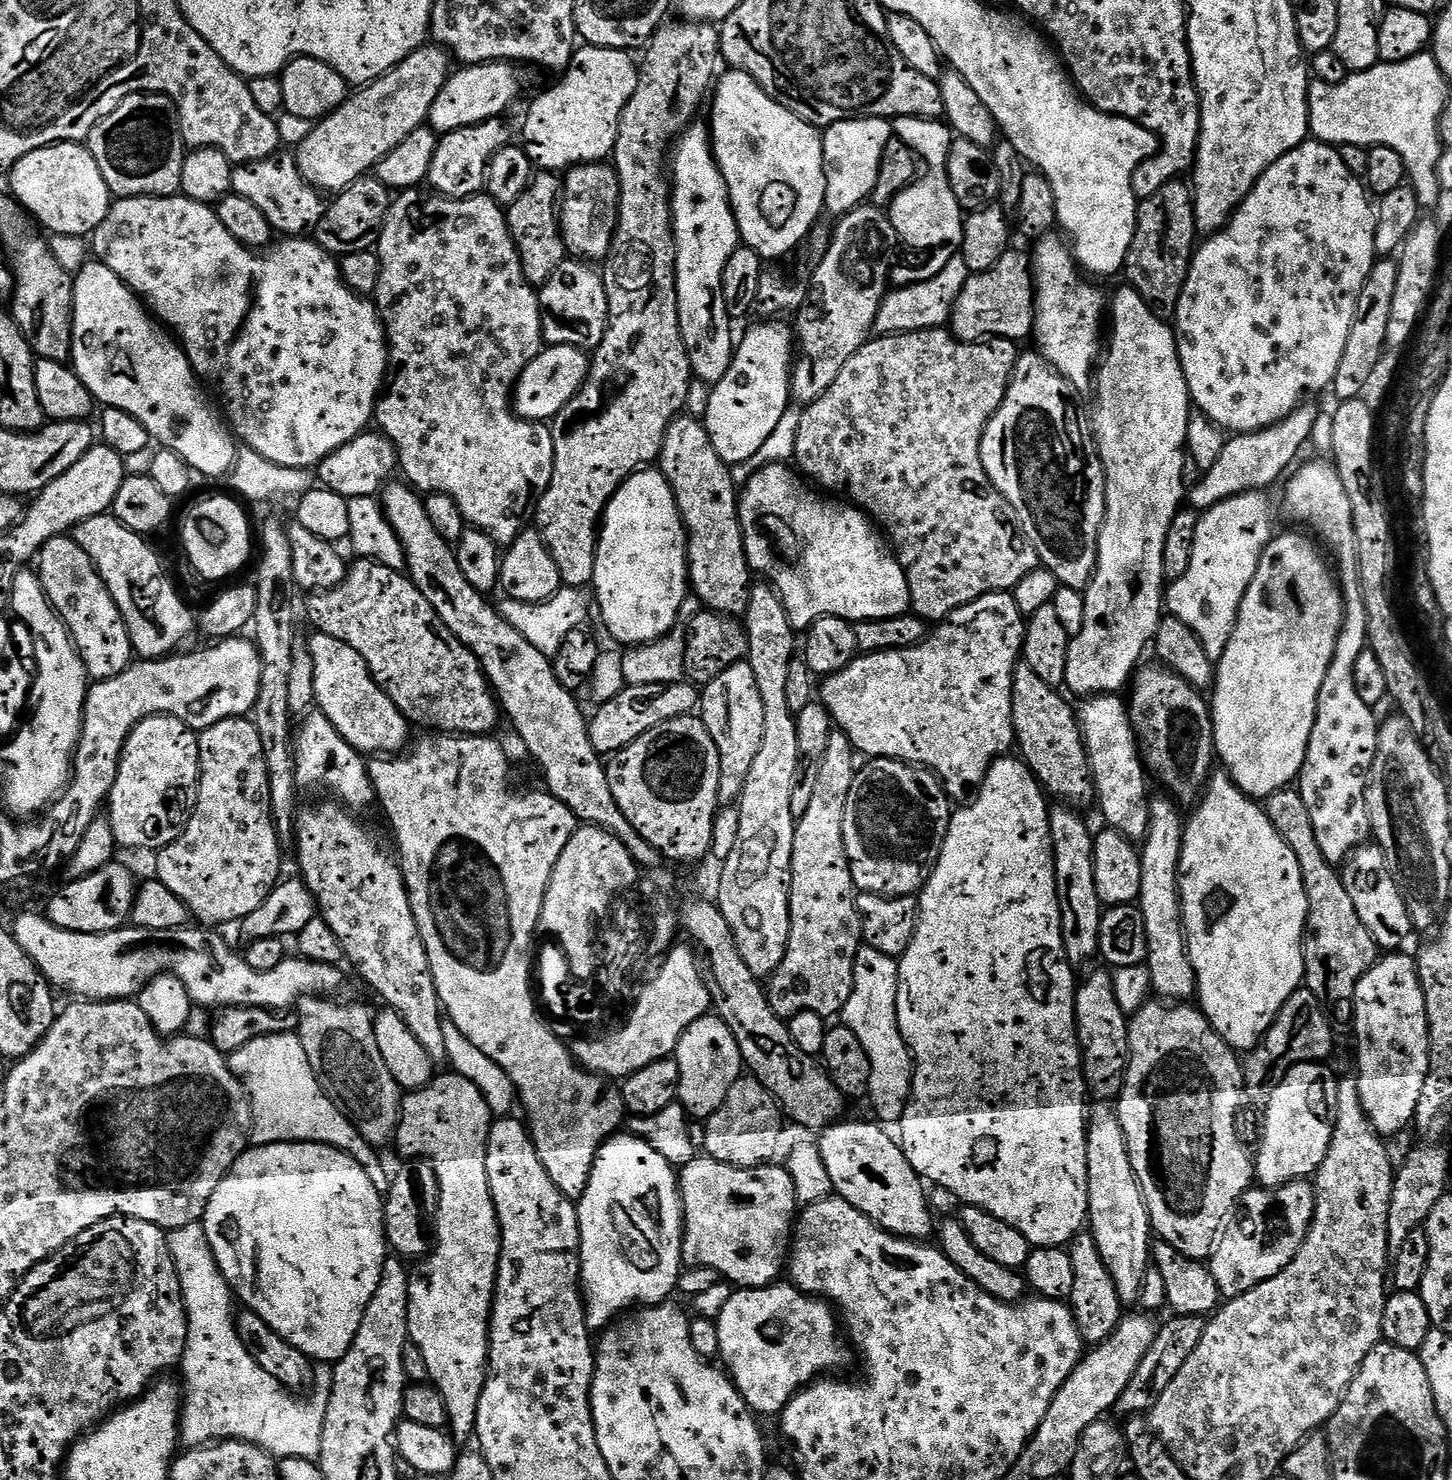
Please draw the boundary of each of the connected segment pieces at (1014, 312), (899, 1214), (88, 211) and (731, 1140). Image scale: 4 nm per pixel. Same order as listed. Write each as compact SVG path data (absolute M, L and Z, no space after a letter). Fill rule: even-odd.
M1010 250L1002 254L1000 261L988 272L969 275L968 281L962 286L955 304L952 305L950 331L958 340L983 340L1001 336L1007 340L1023 341L1023 336L1032 333L1032 313L1034 311L1034 281L1032 265L1027 251Z
M852 1120L849 1124L837 1122L831 1128L823 1129L818 1138L819 1150L822 1162L825 1163L826 1171L830 1174L832 1191L840 1199L850 1202L854 1210L862 1210L866 1218L870 1218L879 1228L885 1228L887 1232L893 1232L896 1236L902 1236L910 1240L921 1242L929 1239L928 1235L933 1235L934 1220L932 1224L932 1212L928 1209L928 1200L924 1197L925 1181L910 1166L906 1154L900 1148L899 1143L888 1132L883 1132L881 1125L876 1122L872 1124L859 1124Z
M80 142L52 144L26 154L12 168L11 180L11 195L29 217L41 229L49 228L49 233L58 236L87 237L103 222L114 203L98 162L94 162L90 149Z
M744 1074L734 1082L734 1086L730 1086L730 1094L726 1094L722 1106L718 1106L718 1110L714 1110L714 1114L708 1117L704 1124L706 1142L703 1151L726 1166L762 1168L777 1159L775 1156L780 1148L780 1131L783 1130L784 1124L786 1125L786 1120L780 1111L780 1105L766 1090L766 1086L762 1086L762 1082L758 1082L755 1076Z

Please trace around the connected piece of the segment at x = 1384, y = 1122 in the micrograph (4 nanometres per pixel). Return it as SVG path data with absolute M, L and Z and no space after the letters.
M1404 954L1381 955L1379 959L1377 959L1376 965L1374 965L1374 967L1358 982L1356 995L1354 997L1354 1005L1356 1004L1356 1032L1360 1035L1356 1040L1356 1064L1360 1067L1360 1073L1355 1073L1354 1079L1358 1086L1358 1094L1362 1098L1362 1108L1366 1114L1366 1118L1372 1124L1372 1129L1382 1138L1398 1134L1399 1131L1407 1129L1409 1125L1415 1121L1418 1102L1422 1098L1422 1086L1426 1086L1426 1074L1430 1066L1428 1015L1426 1014L1426 998L1424 997L1424 991L1420 988L1420 974L1416 971L1416 962L1411 955L1409 957L1400 955Z

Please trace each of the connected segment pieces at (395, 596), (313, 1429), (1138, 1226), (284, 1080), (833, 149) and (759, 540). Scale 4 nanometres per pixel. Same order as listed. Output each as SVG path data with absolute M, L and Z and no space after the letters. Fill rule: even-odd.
M363 558L357 560L356 565L353 563L349 567L348 572L344 575L344 580L338 582L338 586L316 590L309 595L312 596L308 600L308 620L313 624L311 627L330 638L338 638L338 642L346 642L346 646L358 650L358 654L366 662L374 682L386 693L390 702L394 702L394 706L398 706L400 713L413 725L421 724L422 727L428 728L424 730L435 730L440 734L455 734L458 736L486 736L495 733L496 723L502 720L502 712L498 707L498 701L492 689L488 686L484 671L481 670L480 663L474 658L471 650L446 627L442 618L438 618L434 606L430 606L430 602L416 589L414 582L403 571L388 568L385 564L379 564L376 560L365 560Z
M203 1223L173 1228L167 1237L188 1315L188 1337L182 1361L180 1440L188 1448L202 1448L222 1440L241 1440L277 1458L319 1461L324 1419L332 1393L332 1368L315 1369L312 1396L303 1398L270 1378L238 1334L237 1313L232 1312L234 1293L214 1258Z
M1115 1115L1100 1116L1087 1125L1088 1129L1088 1219L1094 1242L1098 1242L1098 1254L1102 1254L1102 1262L1106 1262L1106 1270L1110 1270L1110 1278L1114 1278L1114 1290L1118 1290L1121 1305L1133 1306L1140 1303L1142 1278L1146 1278L1152 1259L1154 1233L1152 1219L1144 1201L1140 1184L1136 1181L1134 1166L1130 1162L1130 1154L1126 1146L1124 1131Z
M296 1032L254 1038L254 1042L246 1042L246 1046L231 1053L227 1061L232 1073L243 1082L252 1103L253 1145L310 1143L341 1148L360 1163L366 1174L370 1174L374 1190L387 1194L392 1185L390 1168L388 1172L387 1166L376 1153L379 1151L368 1144L366 1138L362 1138L346 1118L346 1114L342 1114L342 1110L330 1102L310 1066L310 1058L306 1058L306 1050Z
M898 116L894 121L878 119L876 117L855 117L843 121L836 121L831 129L825 129L823 138L823 172L826 174L826 190L824 197L825 211L834 216L844 215L859 207L870 195L877 181L878 170L881 166L882 152L885 150L886 142L893 139L892 127L896 127L895 135L906 142L916 151L917 157L929 164L928 173L921 175L916 183L911 184L902 194L892 199L887 209L889 220L896 228L897 237L905 240L916 252L924 252L925 264L916 268L910 277L911 283L920 284L923 280L934 278L950 262L954 254L959 253L962 246L962 234L964 233L964 221L966 219L965 209L961 208L958 198L954 198L954 190L950 190L948 181L948 169L945 167L950 154L950 146L954 139L954 133L943 119L923 120L917 116Z
M781 462L758 470L739 489L738 503L740 526L744 529L745 541L750 542L751 547L753 544L756 548L764 548L771 542L772 535L776 535L776 560L768 560L764 552L752 551L747 553L747 558L753 573L776 572L776 577L771 577L770 583L782 598L782 606L786 608L793 629L807 630L823 616L859 622L888 620L891 616L905 615L912 602L906 574L877 525L851 503L835 504L832 500L823 500L819 491L811 492L807 488L809 485L788 467L787 463Z

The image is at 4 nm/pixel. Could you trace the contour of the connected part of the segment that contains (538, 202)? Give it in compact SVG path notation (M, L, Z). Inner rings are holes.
M537 171L532 181L522 190L512 204L507 205L508 229L514 238L514 246L520 255L524 277L533 286L547 282L550 274L566 259L564 235L560 232L558 205L562 199L562 180L557 173Z

